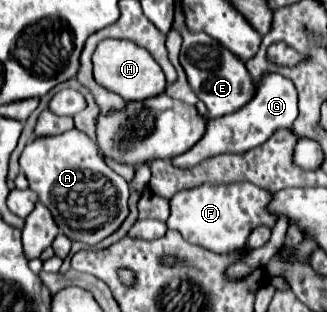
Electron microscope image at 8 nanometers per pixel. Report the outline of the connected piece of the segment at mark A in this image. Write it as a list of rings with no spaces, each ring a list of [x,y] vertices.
[[[69,130],[59,136],[35,138],[21,154],[21,170],[29,180],[29,188],[49,208],[59,230],[69,238],[95,246],[113,232],[107,226],[121,226],[129,214],[129,184],[111,170],[97,152],[95,142],[79,132]]]

